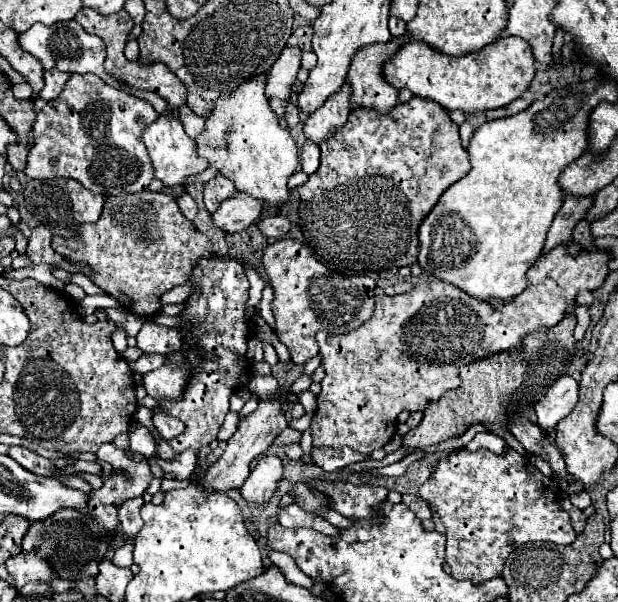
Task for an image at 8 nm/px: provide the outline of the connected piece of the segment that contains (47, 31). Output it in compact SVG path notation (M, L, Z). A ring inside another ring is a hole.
M59 21L59 23L53 23L49 27L45 25L33 25L31 29L27 29L25 33L21 33L17 37L19 41L19 47L27 53L31 53L41 65L43 69L61 69L61 71L67 71L67 73L93 73L93 75L99 75L105 83L113 85L113 87L121 87L123 83L115 77L111 77L105 67L103 67L103 61L105 61L105 43L99 39L99 37L93 37L89 35L77 21Z

